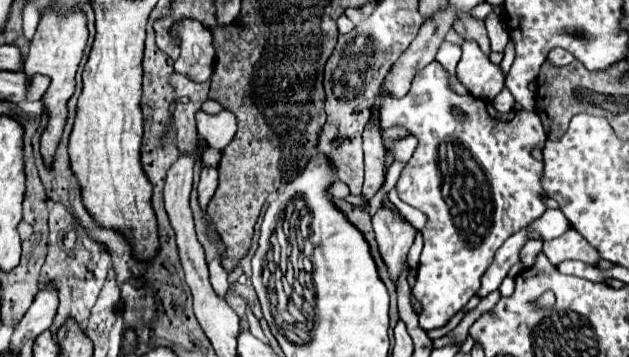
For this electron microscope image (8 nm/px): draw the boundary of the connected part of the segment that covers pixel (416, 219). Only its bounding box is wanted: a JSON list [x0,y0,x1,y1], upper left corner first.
[389,187,427,231]

